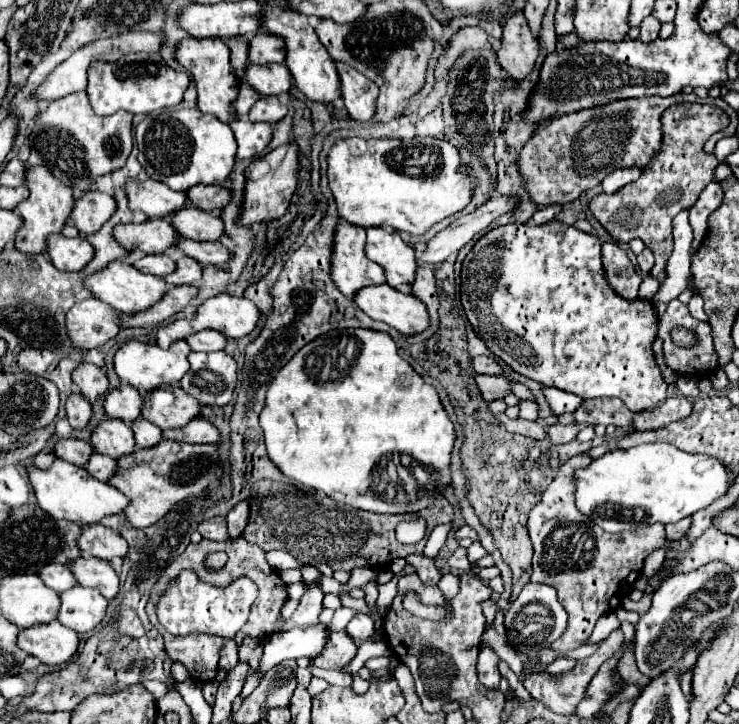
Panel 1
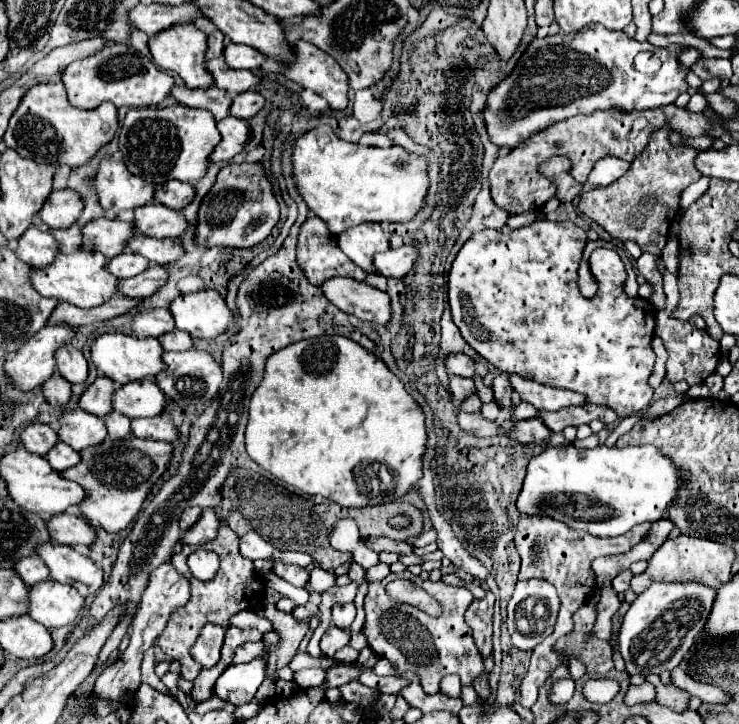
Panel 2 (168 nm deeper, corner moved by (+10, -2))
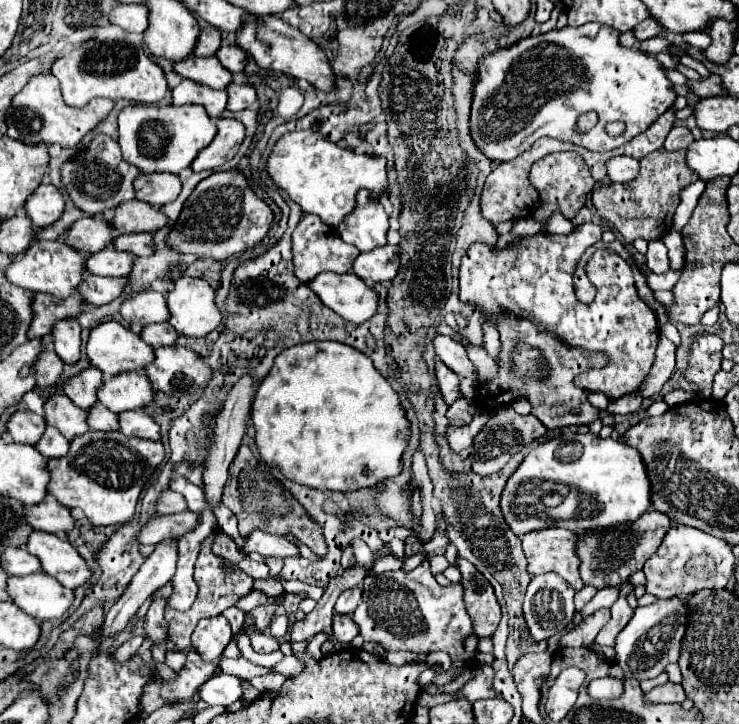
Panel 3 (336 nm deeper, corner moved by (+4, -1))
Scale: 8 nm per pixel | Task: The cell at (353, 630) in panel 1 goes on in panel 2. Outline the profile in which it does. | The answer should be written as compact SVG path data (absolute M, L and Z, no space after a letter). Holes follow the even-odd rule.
M348 602L348 604L334 604L332 606L332 618L334 618L334 624L342 630L350 630L350 624L354 622L354 616L356 616L356 606L354 602Z

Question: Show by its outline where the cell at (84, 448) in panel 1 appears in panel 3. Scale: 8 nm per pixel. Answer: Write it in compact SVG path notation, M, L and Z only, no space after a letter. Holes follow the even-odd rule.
M16 411L8 421L8 433L14 437L16 443L36 445L46 431L44 417L32 411Z

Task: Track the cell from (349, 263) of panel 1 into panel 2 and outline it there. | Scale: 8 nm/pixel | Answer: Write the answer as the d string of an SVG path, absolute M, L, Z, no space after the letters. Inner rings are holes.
M308 214L306 222L300 228L298 244L296 244L296 258L298 258L300 270L304 272L308 282L316 284L316 286L320 286L324 280L334 278L334 276L346 276L346 278L354 278L354 280L366 280L368 278L368 274L360 266L352 264L352 260L338 248L336 236L330 234L326 224L314 214Z

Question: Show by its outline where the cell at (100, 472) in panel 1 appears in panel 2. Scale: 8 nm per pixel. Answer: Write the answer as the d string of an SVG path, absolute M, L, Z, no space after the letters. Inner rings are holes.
M60 442L60 444L56 444L56 448L52 448L52 452L48 452L46 460L50 462L50 466L52 466L54 470L60 472L60 470L66 470L66 468L78 464L78 462L80 462L80 456L78 456L78 452L72 450L68 444Z

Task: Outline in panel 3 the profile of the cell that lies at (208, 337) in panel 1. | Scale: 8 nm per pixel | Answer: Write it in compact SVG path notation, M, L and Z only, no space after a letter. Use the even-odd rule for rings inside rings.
M156 323L156 325L144 327L142 337L152 347L174 347L178 341L178 333L174 331L174 327L166 325L166 323Z

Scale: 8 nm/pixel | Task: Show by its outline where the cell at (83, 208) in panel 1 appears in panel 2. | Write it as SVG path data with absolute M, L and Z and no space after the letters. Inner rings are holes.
M52 190L44 200L38 216L48 228L66 228L78 220L82 212L82 200L74 190Z

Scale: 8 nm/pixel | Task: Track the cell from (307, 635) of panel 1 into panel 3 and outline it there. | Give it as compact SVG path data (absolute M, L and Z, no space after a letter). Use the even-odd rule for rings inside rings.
M220 673L216 677L210 677L200 689L200 699L206 701L208 705L220 705L220 707L228 707L234 701L242 699L244 695L244 685L246 681L236 677L236 675L228 675L228 673Z

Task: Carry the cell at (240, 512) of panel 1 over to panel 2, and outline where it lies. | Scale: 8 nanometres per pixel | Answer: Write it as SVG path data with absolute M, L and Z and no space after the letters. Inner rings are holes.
M204 508L200 520L198 520L192 528L188 528L188 530L180 536L178 542L180 542L180 544L196 544L196 546L206 544L206 542L210 542L210 540L216 538L218 528L220 528L220 520L218 520L216 512L214 512L212 508Z

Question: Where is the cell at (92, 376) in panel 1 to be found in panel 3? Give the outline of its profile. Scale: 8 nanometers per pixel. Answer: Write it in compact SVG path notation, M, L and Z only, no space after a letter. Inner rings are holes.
M64 319L54 325L52 331L54 351L66 365L80 361L80 325L76 319Z

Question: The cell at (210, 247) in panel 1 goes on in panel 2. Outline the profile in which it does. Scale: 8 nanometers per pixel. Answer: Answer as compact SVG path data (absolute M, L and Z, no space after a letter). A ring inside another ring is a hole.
M132 236L126 244L132 252L142 254L144 258L148 258L154 264L166 266L176 262L182 256L182 248L178 244L174 244L170 238L150 238L150 236Z

